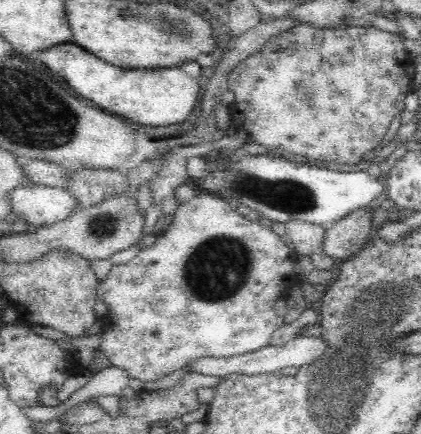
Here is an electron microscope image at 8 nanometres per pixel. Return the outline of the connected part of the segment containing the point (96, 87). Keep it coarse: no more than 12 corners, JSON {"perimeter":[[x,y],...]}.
{"perimeter":[[72,42],[30,61],[90,104],[140,125],[182,123],[197,80],[120,69]]}

